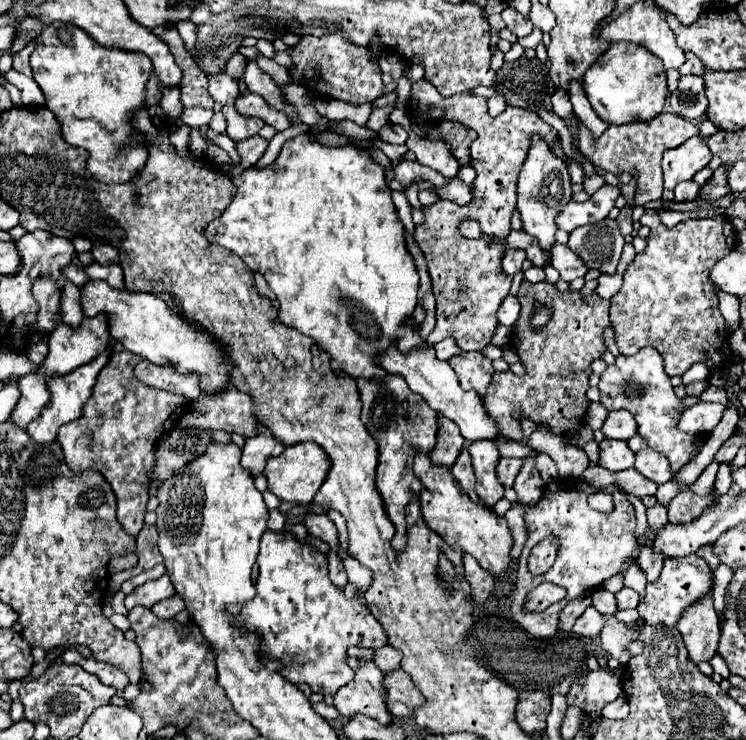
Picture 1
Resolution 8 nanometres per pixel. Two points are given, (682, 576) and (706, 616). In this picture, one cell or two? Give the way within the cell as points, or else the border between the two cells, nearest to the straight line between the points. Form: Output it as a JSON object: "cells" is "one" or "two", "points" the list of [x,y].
{"cells":"two","points":[[676,627],[680,619],[683,619],[683,614],[691,606],[711,598]]}

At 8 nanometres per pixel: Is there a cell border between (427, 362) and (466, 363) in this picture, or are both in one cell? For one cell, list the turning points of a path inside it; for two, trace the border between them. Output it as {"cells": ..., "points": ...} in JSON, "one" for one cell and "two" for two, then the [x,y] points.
{"cells":"two","points":[[449,360],[452,369],[454,369],[454,371],[456,372],[457,378],[459,379],[462,389],[474,390],[482,399]]}

